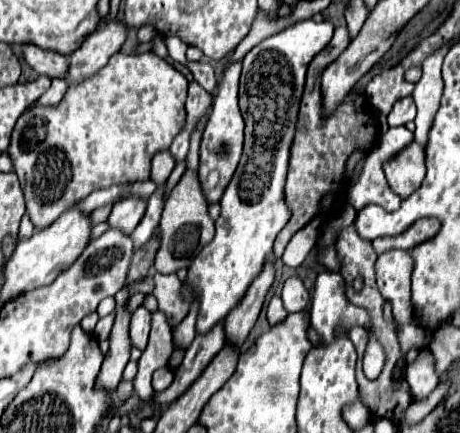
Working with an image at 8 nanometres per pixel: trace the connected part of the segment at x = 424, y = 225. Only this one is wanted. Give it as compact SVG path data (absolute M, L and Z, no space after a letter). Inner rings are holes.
M417 219L407 231L395 237L379 237L373 241L373 249L377 255L389 251L389 249L413 249L415 245L431 239L441 229L441 223L437 219Z

